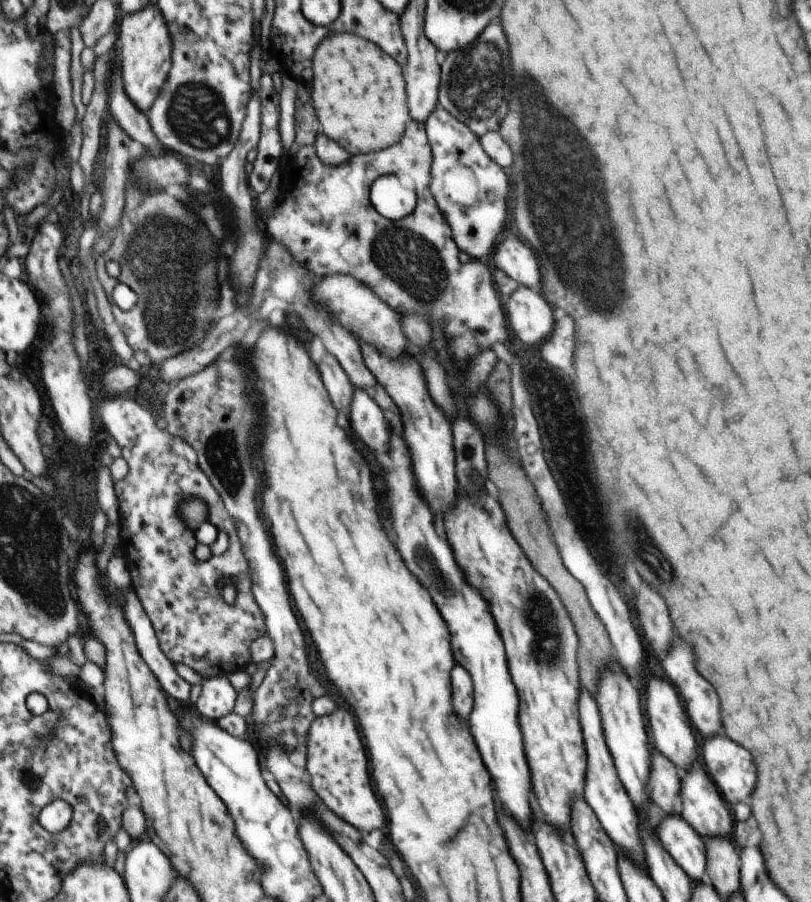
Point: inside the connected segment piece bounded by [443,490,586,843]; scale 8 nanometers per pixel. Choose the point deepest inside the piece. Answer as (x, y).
(540, 645)

